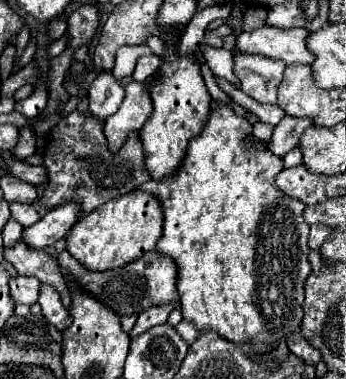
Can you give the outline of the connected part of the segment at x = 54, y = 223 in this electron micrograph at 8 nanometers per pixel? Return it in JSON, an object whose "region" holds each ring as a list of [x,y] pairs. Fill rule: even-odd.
{"region":[[[61,205],[59,209],[47,211],[47,215],[35,225],[25,227],[21,239],[31,249],[45,249],[63,239],[77,219],[79,219],[79,207]]]}

